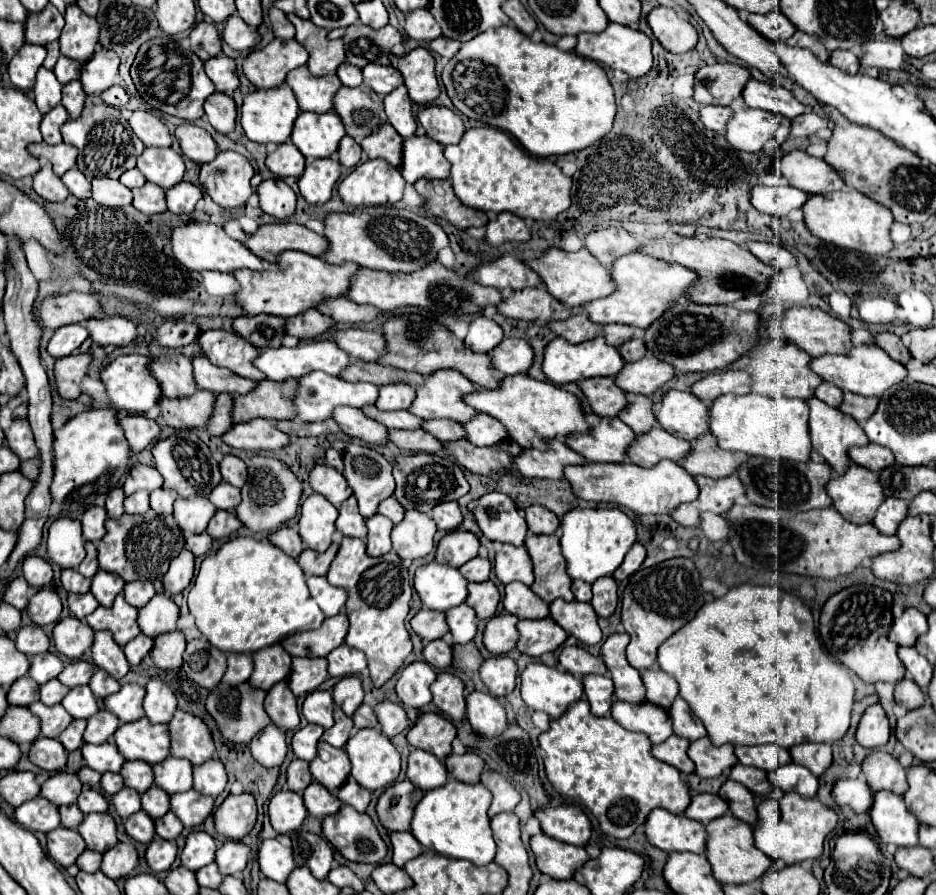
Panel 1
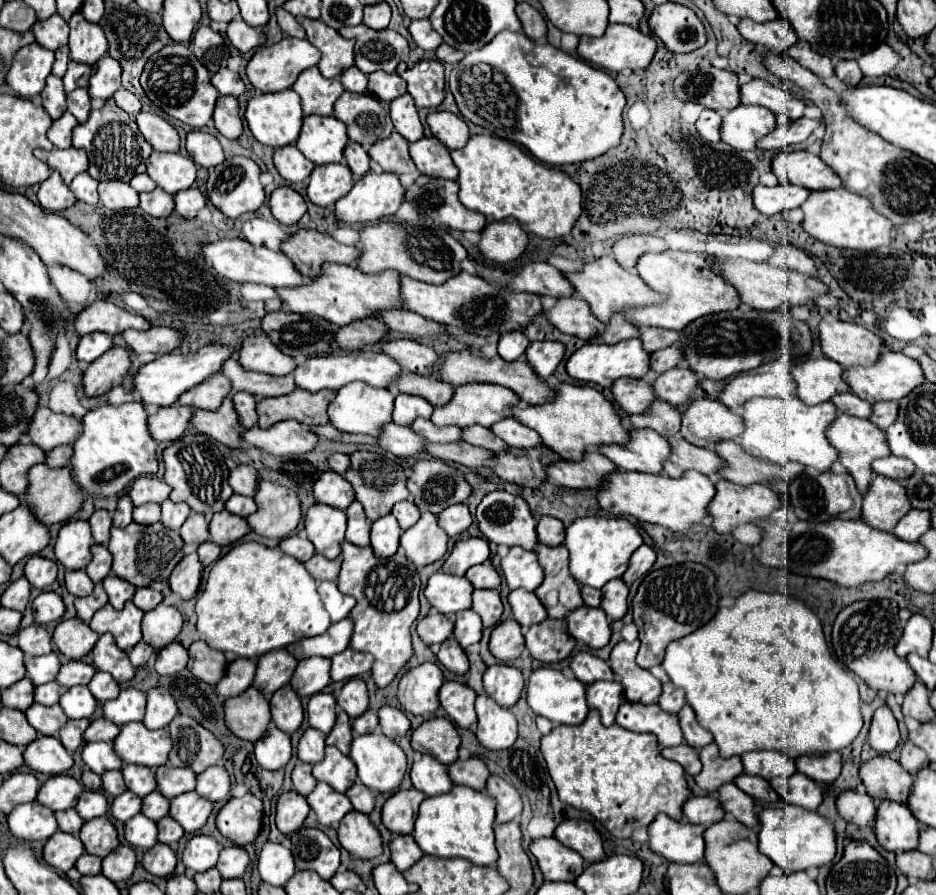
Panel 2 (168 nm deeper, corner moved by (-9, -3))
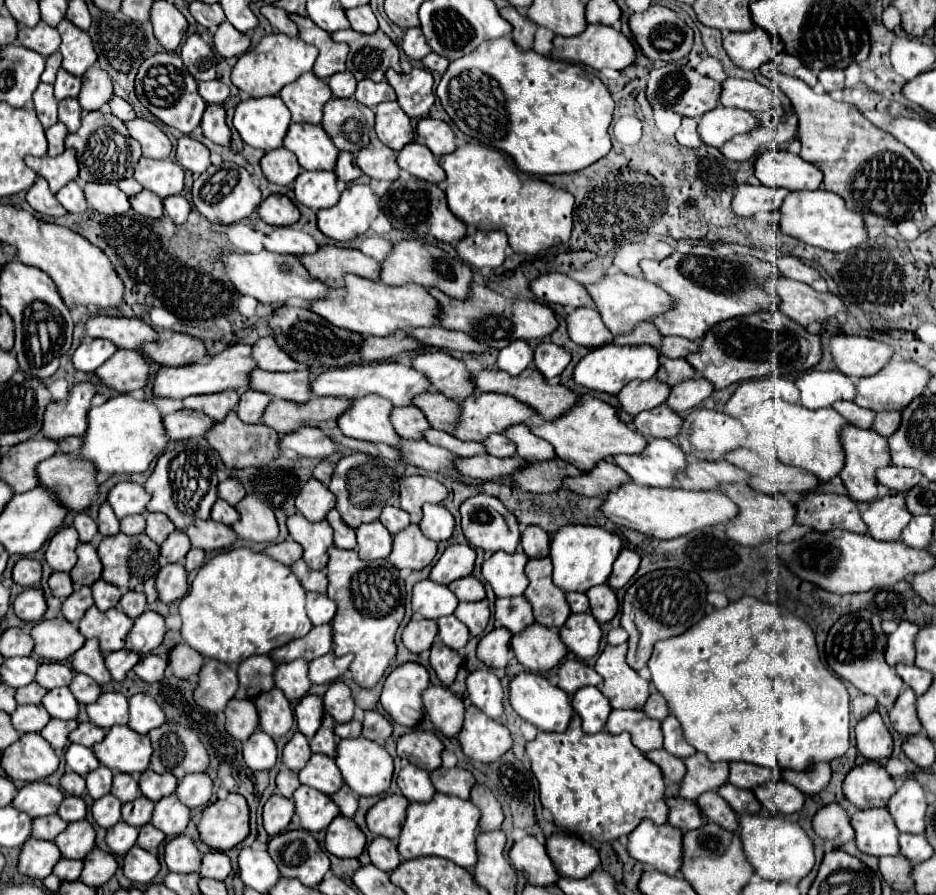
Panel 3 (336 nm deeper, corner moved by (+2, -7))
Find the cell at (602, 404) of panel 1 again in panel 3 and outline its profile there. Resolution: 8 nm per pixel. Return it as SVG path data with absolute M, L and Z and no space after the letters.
M648 379L648 381L630 381L616 397L622 409L634 417L640 411L662 405L668 393L670 387L666 383L660 383L658 379Z

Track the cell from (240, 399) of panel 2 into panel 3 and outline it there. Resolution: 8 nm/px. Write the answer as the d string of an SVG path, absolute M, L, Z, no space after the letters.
M244 391L240 395L240 401L236 405L236 413L238 417L244 421L244 423L260 423L260 417L262 417L262 411L266 409L266 403L270 401L268 395L264 393L258 393L258 391Z

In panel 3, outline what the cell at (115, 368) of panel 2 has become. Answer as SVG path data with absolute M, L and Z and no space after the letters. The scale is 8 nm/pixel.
M118 349L94 375L110 389L118 393L128 393L144 387L148 377L148 363L138 351Z

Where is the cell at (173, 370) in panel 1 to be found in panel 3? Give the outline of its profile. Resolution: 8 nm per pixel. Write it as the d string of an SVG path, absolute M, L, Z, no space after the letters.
M228 389L228 391L220 391L220 393L208 393L208 395L194 395L194 397L186 397L182 403L186 409L194 409L194 411L202 411L208 417L222 421L226 417L226 413L230 409L236 407L238 403L238 391Z

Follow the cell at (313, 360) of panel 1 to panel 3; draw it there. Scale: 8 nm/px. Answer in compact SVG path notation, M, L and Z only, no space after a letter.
M380 361L380 363L362 363L362 365L352 365L352 367L332 367L322 371L320 375L314 375L310 381L310 391L314 395L332 395L332 397L344 397L344 399L354 399L354 395L368 395L376 393L380 397L390 399L394 405L412 405L412 397L428 391L430 383L428 379L414 371L408 365L396 363L396 361Z

